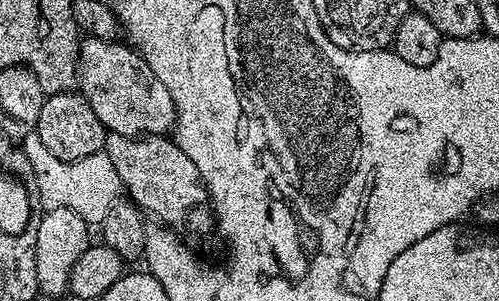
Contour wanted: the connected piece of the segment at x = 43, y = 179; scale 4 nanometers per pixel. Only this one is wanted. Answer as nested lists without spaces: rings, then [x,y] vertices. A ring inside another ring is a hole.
[[[22,144],[22,157],[28,161],[34,172],[40,206],[44,210],[53,210],[59,206],[70,208],[78,212],[84,222],[100,224],[112,205],[121,201],[122,187],[118,172],[114,172],[114,164],[110,164],[110,160],[103,153],[86,156],[73,163],[60,162],[57,158],[48,156],[46,144]]]

